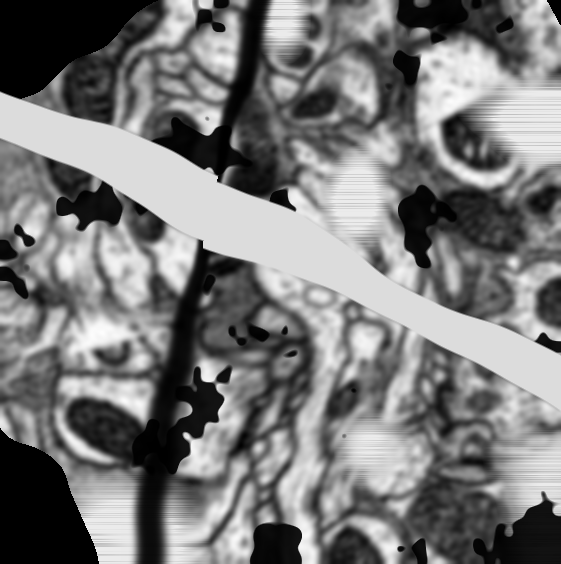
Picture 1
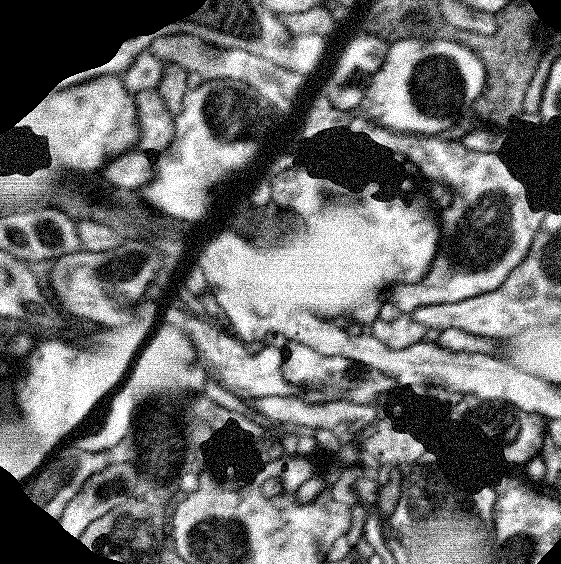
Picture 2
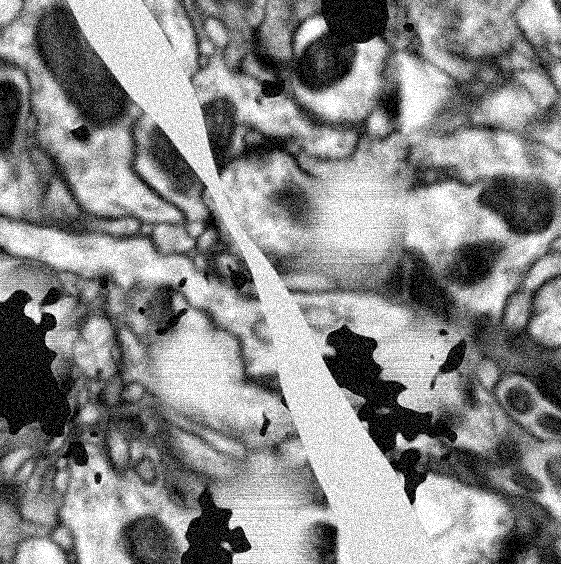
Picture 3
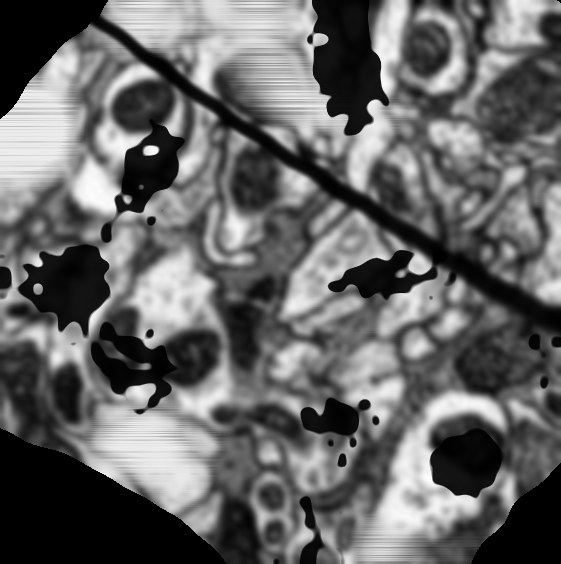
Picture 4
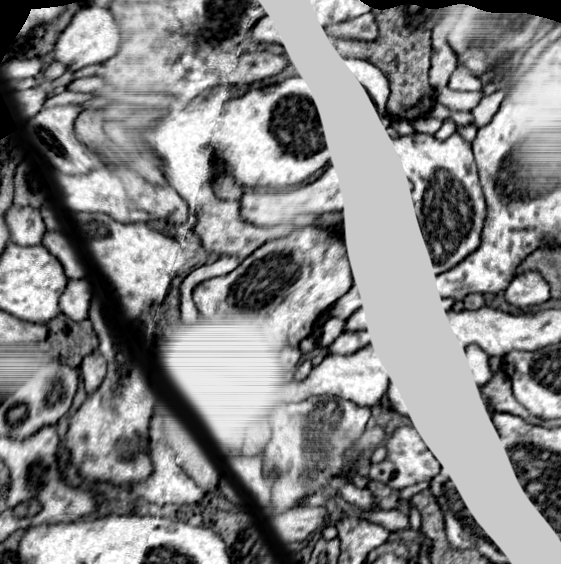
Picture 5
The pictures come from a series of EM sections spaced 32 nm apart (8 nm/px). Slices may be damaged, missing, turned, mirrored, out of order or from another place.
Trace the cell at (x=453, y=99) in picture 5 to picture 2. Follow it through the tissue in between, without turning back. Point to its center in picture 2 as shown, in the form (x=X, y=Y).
(x=488, y=235)

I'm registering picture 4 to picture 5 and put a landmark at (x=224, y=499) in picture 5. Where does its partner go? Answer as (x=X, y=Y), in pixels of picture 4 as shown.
(x=425, y=364)

